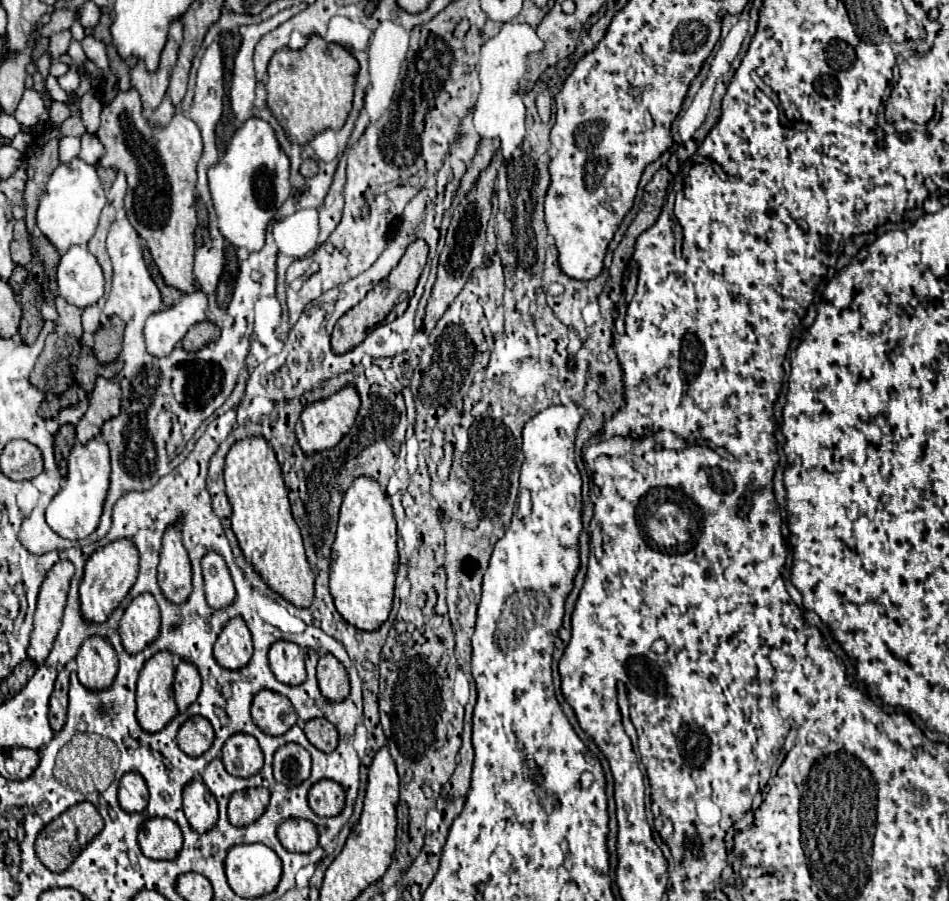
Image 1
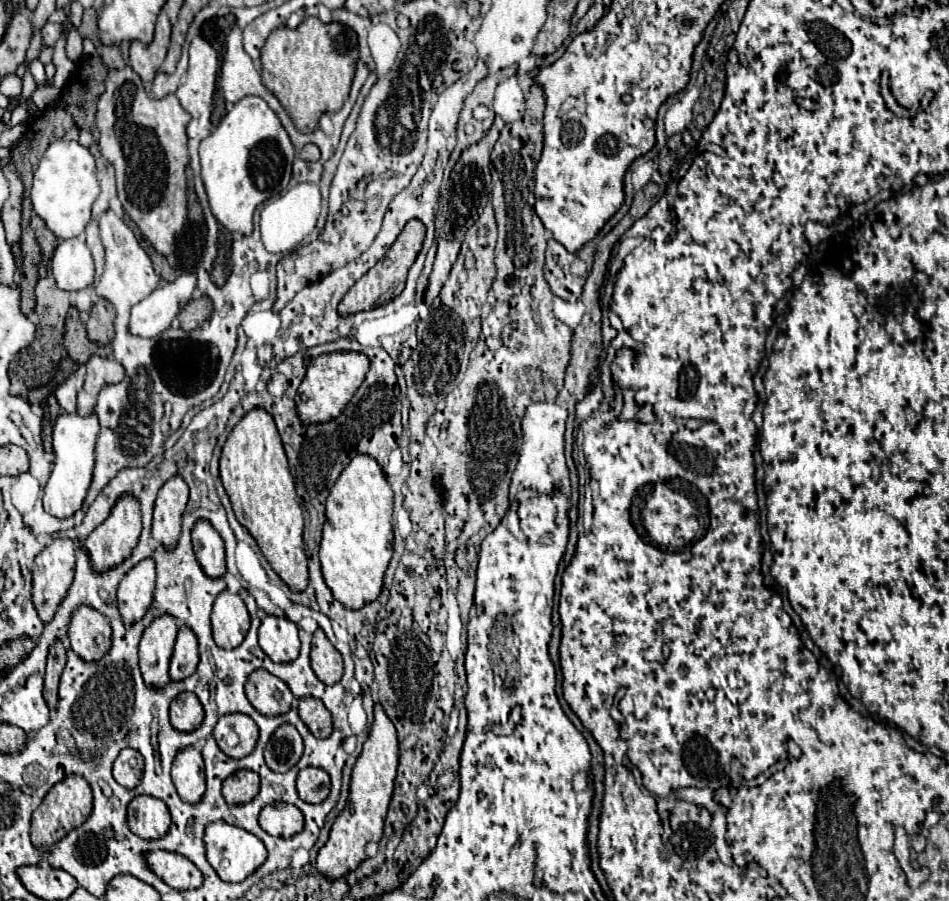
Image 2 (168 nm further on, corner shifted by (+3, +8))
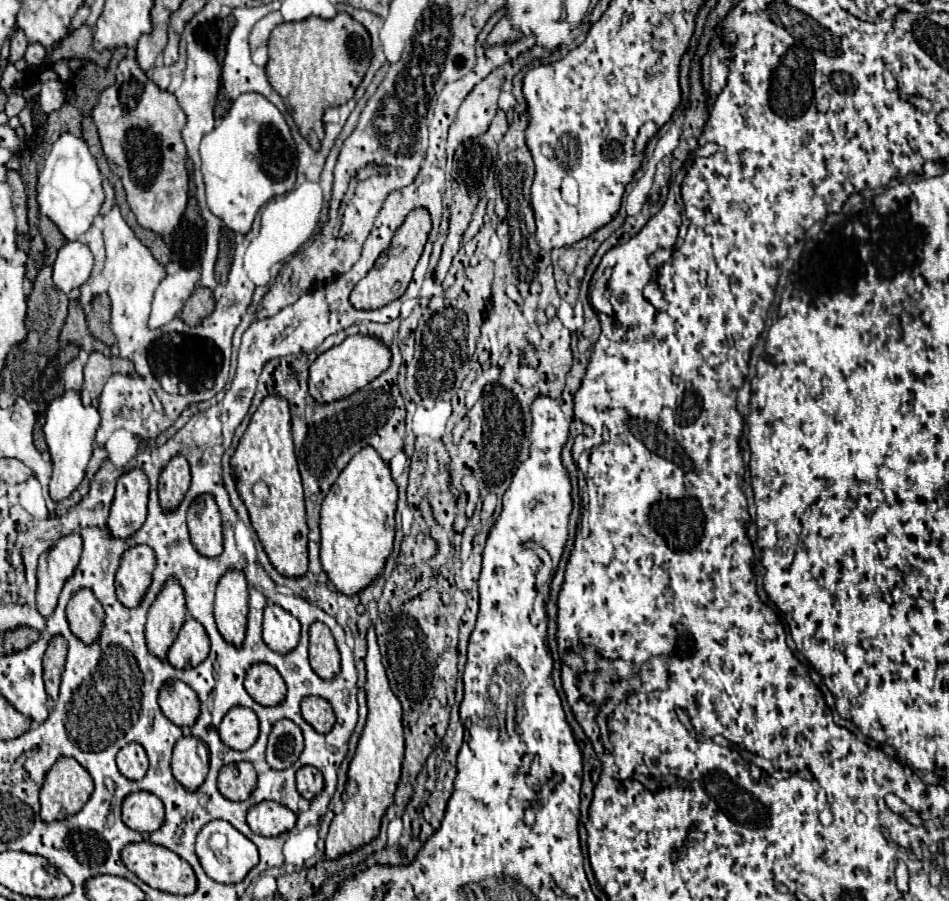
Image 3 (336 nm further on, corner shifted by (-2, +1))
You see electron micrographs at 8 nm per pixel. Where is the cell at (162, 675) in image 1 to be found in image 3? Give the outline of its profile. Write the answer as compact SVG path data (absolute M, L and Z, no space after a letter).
M168 581L154 605L148 611L146 621L146 645L150 655L166 659L168 649L174 645L180 627L186 619L186 605L182 587L176 581Z

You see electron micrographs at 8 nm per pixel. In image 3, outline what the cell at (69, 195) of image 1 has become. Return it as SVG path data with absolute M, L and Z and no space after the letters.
M62 133L52 145L52 151L38 175L38 205L40 213L46 215L66 237L66 241L78 241L90 227L94 217L100 213L104 203L102 175L94 155L90 153L84 139L72 133Z

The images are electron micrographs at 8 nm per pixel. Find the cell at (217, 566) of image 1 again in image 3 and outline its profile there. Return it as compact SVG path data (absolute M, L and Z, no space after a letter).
M202 495L188 511L188 529L192 545L204 557L218 557L224 551L220 513L210 495Z

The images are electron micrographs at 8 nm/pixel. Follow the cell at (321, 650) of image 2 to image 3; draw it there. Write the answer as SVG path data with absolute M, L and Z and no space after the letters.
M316 621L310 625L310 663L318 677L332 681L340 673L340 653L330 629Z

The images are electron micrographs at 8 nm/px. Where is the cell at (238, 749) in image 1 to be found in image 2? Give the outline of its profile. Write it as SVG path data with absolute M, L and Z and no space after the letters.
M235 712L219 718L213 730L213 738L227 756L243 758L253 752L259 738L259 728L251 716Z

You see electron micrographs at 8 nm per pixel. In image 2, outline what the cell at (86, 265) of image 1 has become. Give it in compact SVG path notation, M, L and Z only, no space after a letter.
M83 238L61 240L51 258L51 270L61 290L81 290L93 282L93 258Z

